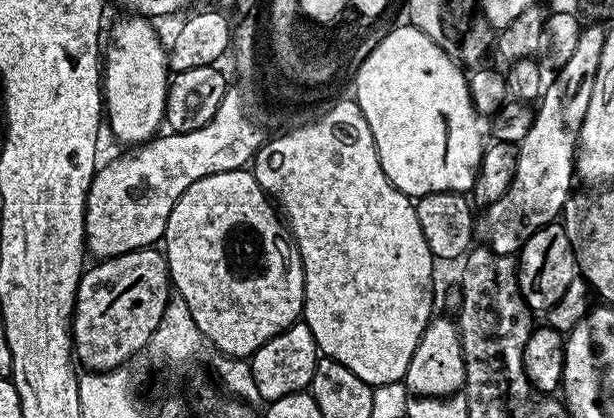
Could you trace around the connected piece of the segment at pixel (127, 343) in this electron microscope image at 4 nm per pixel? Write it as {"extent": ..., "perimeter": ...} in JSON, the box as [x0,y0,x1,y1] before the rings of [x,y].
{"extent":[74,246,172,372],"perimeter":[[[154,246],[132,250],[128,254],[110,256],[106,260],[98,260],[92,264],[83,271],[74,303],[74,356],[83,369],[91,372],[110,372],[114,368],[129,365],[129,360],[141,348],[143,351],[149,345],[152,334],[160,326],[166,303],[172,298],[170,268],[166,265],[165,255]]]}

